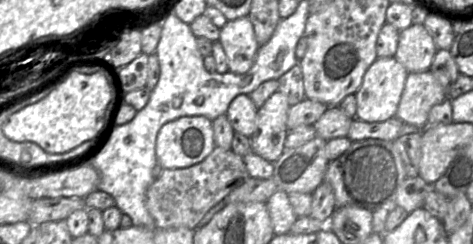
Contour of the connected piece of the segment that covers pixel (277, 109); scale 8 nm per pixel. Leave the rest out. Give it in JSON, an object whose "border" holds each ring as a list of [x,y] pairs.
{"border":[[[279,90],[258,109],[256,128],[250,138],[252,152],[274,163],[285,150],[290,104]]]}

